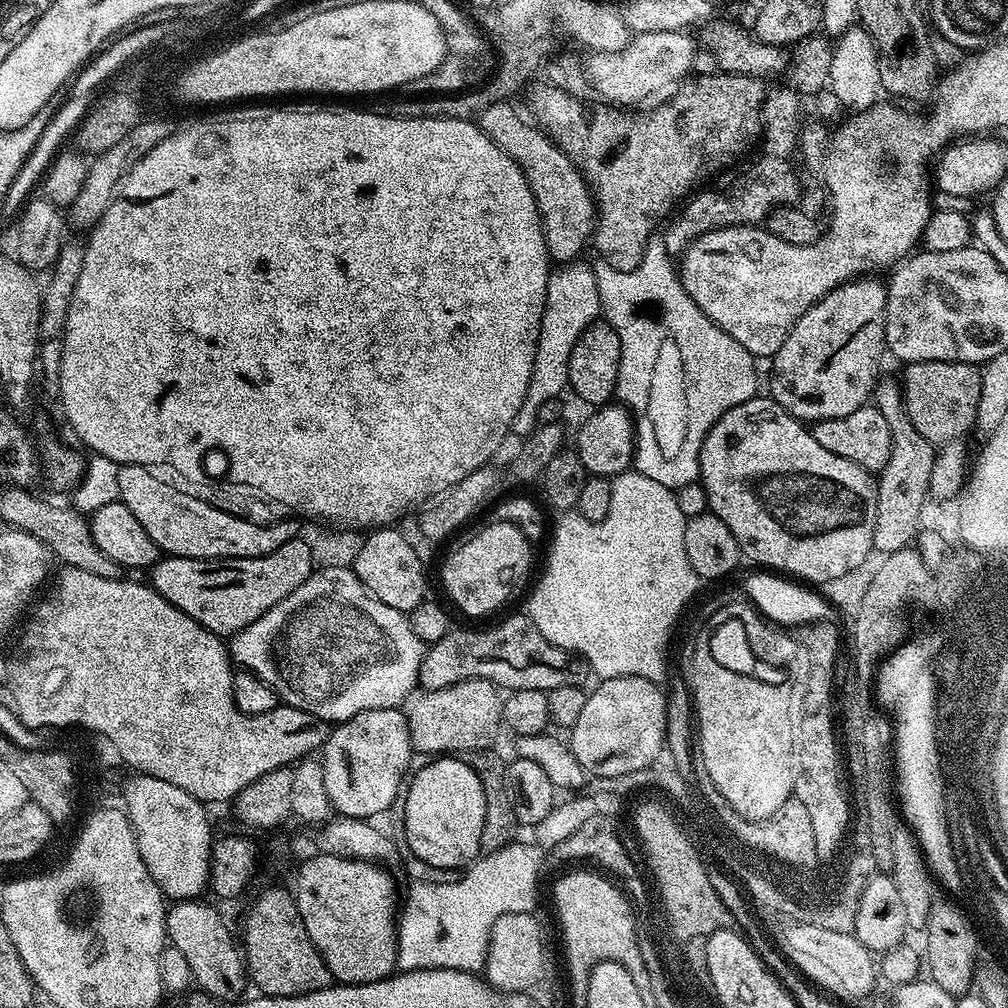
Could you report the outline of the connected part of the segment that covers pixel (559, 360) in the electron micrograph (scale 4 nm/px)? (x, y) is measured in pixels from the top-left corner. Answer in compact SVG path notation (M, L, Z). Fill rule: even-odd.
M584 263L561 264L549 271L542 326L534 354L534 370L530 370L530 386L526 386L526 398L515 414L515 428L519 432L528 432L537 422L536 415L542 402L557 399L561 395L559 392L568 388L570 354L574 354L574 346L580 341L580 335L597 323L601 315L596 269L591 263Z

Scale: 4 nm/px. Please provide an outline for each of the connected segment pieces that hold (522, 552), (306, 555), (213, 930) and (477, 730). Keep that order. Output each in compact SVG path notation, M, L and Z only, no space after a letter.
M488 522L481 532L476 532L465 544L454 549L444 560L440 576L448 596L468 616L488 616L496 612L512 596L520 579L532 564L533 545L509 524Z
M288 538L282 546L274 548L270 554L265 556L234 556L221 558L219 560L195 560L189 556L169 556L156 561L150 569L150 586L166 602L178 606L182 614L190 614L194 622L198 622L206 630L210 630L218 637L231 638L240 632L250 622L258 622L266 610L278 606L282 598L290 598L306 578L310 578L314 571L314 561L310 554L310 546L299 538Z
M203 899L175 901L164 913L164 931L169 945L182 950L190 966L193 985L215 1000L232 1000L246 985L246 965L241 949L232 942L232 932L216 908Z
M463 680L449 688L417 695L411 704L407 713L412 746L417 753L425 752L428 758L437 754L458 754L462 750L491 749L496 735L502 732L502 692L489 680Z

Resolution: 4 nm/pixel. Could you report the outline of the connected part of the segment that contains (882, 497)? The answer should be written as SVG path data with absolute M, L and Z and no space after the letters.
M881 379L874 389L874 406L886 418L890 430L890 454L886 466L878 474L878 514L874 514L873 549L877 553L902 550L917 539L921 527L920 515L924 512L924 499L932 485L932 470L937 464L937 445L918 434L910 414L906 414L901 385Z

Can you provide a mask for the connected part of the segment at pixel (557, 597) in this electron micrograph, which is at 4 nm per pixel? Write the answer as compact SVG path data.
M629 470L611 477L612 493L610 494L610 514L602 518L602 522L595 524L586 518L582 518L580 513L572 510L556 524L556 529L551 529L552 545L548 548L548 561L544 564L544 573L540 576L540 581L536 584L536 589L532 592L532 597L528 600L526 614L538 626L538 630L554 646L564 648L566 651L577 656L582 656L588 663L589 669L593 673L597 672L597 677L609 680L619 676L637 676L646 678L650 682L663 685L668 680L666 671L663 670L663 648L664 639L669 632L674 629L675 619L679 611L685 610L689 605L688 599L696 592L697 584L700 584L694 566L690 566L690 558L686 550L686 526L689 517L682 514L682 506L678 506L676 492L671 488L662 486L662 482L654 482L654 478L646 478L646 474L635 470Z

